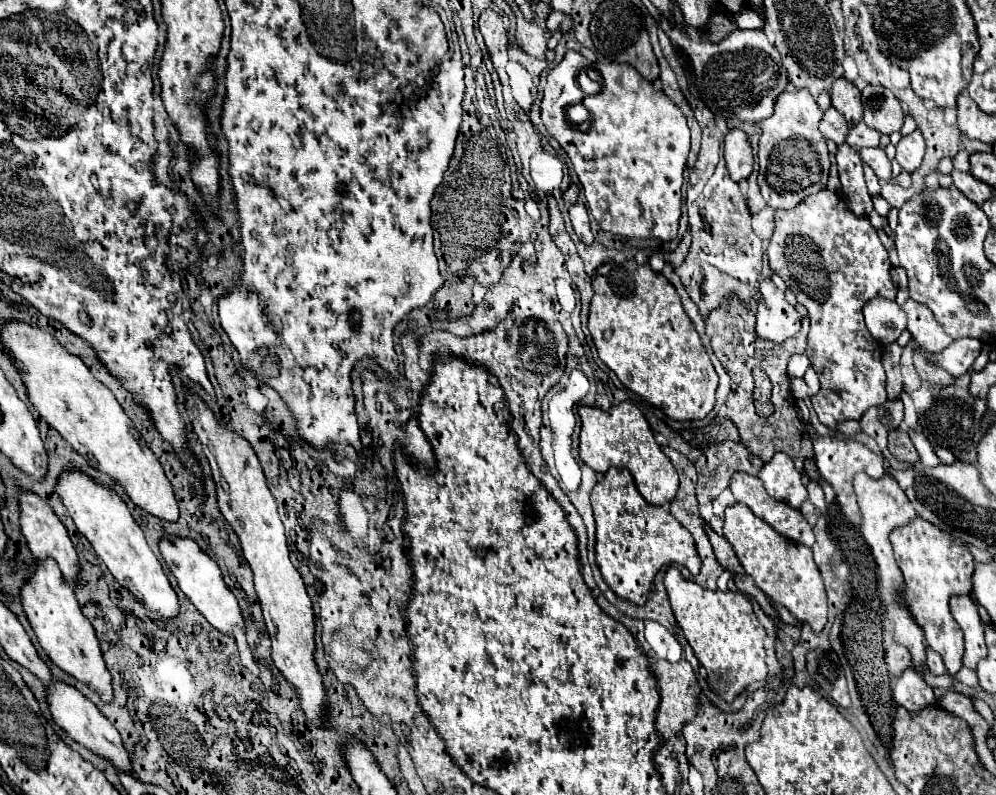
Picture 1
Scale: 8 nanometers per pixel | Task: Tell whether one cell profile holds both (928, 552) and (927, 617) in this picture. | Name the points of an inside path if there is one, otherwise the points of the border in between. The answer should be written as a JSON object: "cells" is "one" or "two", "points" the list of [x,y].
{"cells":"one","points":[[938,584]]}

